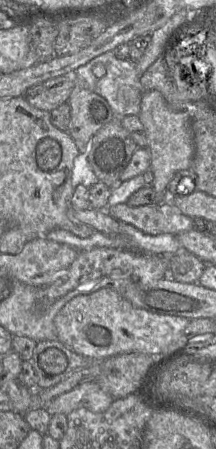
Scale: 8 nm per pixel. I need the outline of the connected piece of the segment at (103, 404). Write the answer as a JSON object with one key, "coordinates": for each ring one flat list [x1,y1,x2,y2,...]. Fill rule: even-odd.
{"coordinates":[[92,381,59,395,46,404,45,409,51,416,58,413,68,415,79,408,102,413,110,407,113,401,114,399,103,391,96,381]]}

